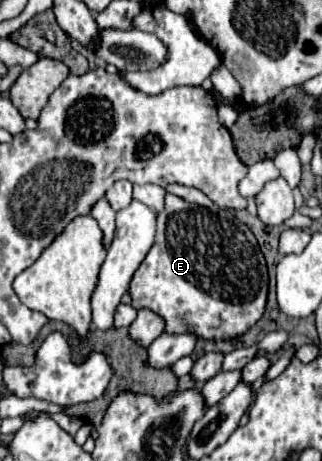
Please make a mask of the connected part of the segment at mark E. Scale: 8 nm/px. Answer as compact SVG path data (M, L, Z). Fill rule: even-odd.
M165 193L163 211L157 213L155 243L135 271L129 293L135 309L147 307L163 317L167 333L191 331L203 339L235 339L263 315L267 267L255 235L231 209L211 213Z

